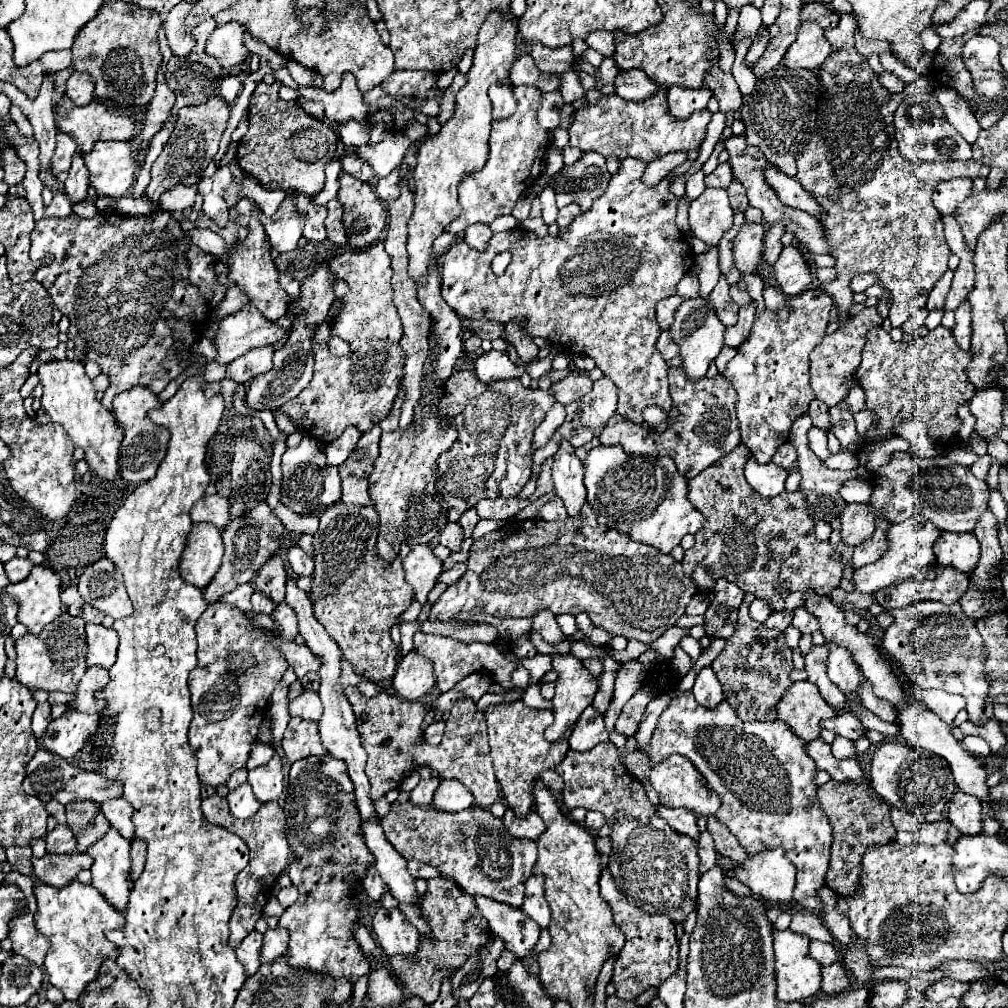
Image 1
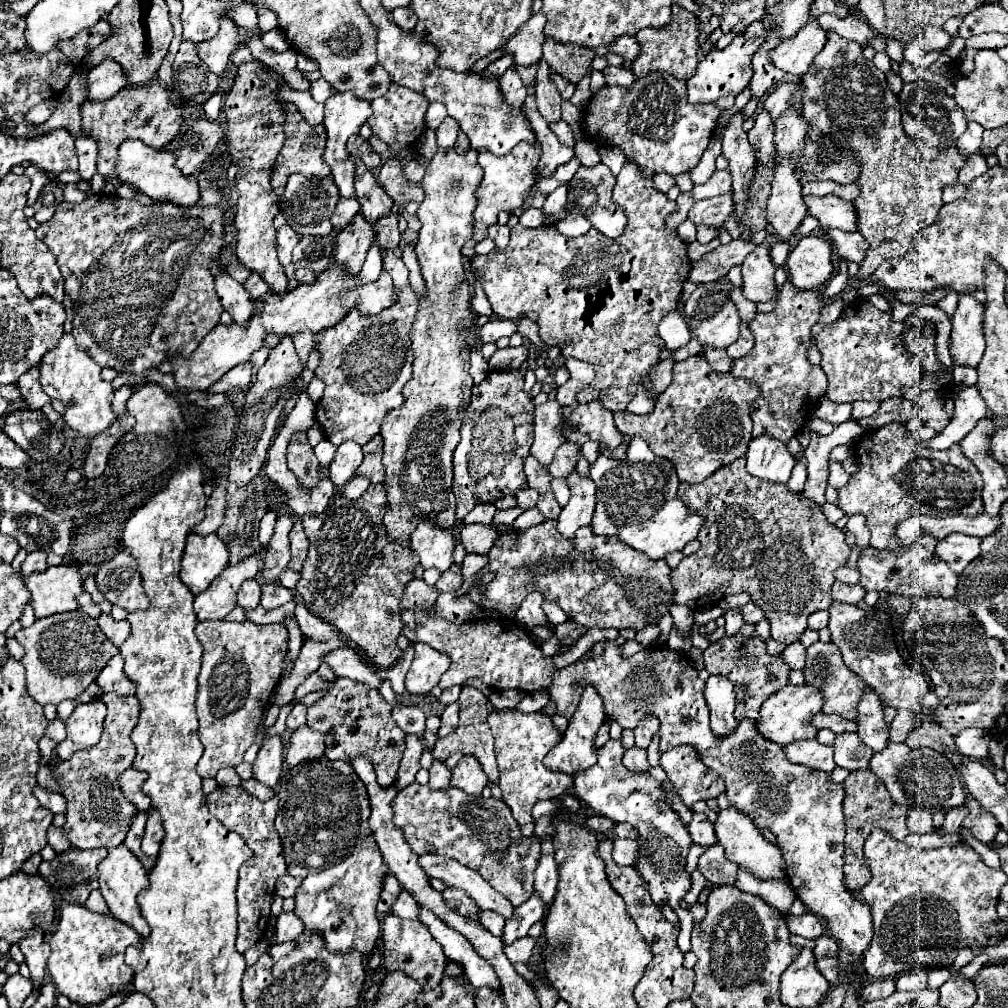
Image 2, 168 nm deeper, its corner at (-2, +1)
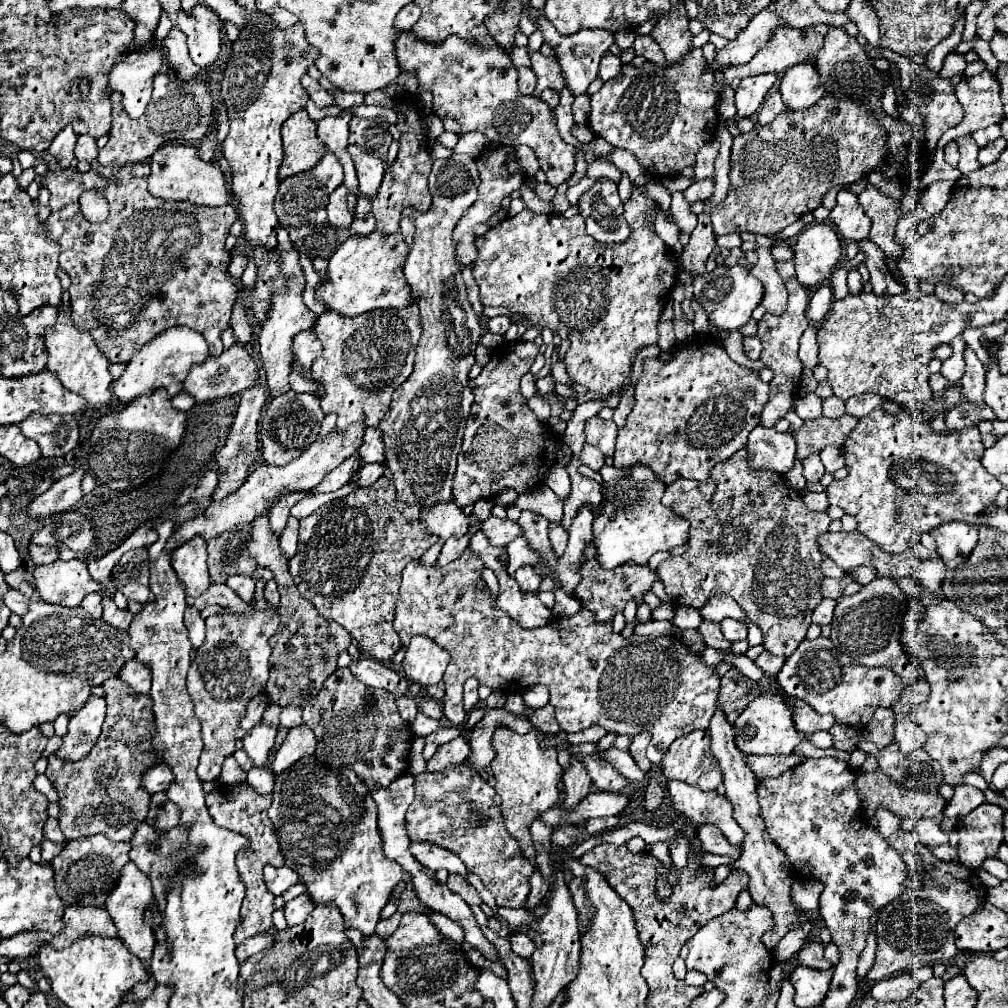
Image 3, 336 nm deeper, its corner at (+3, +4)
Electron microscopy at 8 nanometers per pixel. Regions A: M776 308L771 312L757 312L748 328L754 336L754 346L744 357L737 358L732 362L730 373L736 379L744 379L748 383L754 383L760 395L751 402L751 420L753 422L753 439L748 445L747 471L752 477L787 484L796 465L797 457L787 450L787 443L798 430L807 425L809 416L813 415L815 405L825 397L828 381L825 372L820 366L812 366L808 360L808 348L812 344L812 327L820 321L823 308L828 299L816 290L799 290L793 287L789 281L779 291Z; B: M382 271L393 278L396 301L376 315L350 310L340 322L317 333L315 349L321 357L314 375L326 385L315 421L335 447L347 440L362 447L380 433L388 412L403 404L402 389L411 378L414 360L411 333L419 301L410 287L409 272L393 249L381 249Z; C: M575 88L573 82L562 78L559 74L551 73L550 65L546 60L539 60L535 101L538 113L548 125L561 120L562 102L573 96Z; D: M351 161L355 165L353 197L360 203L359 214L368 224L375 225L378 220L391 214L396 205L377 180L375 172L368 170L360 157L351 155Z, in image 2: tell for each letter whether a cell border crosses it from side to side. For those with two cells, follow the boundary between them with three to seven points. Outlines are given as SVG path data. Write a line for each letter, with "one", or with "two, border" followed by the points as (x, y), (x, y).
A: two, border (753, 438), (760, 435), (769, 435), (786, 443)
B: one
C: two, border (551, 73), (550, 79), (563, 99)
D: one

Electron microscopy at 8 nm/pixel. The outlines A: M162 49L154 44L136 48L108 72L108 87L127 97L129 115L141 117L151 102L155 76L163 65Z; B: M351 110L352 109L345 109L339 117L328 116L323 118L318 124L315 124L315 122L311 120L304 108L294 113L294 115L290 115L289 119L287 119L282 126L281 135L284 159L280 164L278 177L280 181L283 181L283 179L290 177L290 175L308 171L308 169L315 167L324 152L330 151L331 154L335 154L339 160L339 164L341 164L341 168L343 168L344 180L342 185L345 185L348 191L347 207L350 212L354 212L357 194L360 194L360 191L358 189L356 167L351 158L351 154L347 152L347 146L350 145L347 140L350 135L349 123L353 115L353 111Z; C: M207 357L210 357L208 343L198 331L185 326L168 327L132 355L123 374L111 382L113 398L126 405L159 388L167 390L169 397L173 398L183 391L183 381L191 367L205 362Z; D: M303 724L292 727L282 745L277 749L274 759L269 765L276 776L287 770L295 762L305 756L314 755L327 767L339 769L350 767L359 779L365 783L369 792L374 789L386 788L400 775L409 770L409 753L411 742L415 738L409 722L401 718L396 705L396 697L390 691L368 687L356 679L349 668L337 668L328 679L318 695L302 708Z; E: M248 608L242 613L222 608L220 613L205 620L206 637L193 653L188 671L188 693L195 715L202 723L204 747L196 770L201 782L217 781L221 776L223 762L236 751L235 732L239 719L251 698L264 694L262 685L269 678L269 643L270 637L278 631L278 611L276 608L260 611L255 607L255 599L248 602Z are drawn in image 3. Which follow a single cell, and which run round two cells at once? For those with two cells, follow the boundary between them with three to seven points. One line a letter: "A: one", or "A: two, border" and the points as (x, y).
A: one
B: two, border (318, 124), (316, 134), (326, 150)
C: one
D: two, border (303, 724), (312, 732), (316, 740), (314, 754)
E: one

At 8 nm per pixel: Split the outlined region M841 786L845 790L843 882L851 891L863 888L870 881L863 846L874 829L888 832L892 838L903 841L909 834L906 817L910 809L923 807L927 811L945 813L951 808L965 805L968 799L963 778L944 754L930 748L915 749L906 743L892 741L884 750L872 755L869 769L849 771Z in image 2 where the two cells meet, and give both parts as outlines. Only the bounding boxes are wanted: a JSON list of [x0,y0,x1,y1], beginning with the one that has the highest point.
[[869,741,968,812],[841,769,909,890]]

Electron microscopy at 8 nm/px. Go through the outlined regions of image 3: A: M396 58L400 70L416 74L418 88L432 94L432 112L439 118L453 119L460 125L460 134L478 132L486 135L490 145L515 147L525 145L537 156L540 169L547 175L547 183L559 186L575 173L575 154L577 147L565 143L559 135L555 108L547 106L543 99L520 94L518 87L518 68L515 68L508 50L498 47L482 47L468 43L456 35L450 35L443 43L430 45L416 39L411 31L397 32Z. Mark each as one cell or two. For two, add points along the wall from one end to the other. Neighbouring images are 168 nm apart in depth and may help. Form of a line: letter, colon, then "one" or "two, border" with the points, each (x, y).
A: one

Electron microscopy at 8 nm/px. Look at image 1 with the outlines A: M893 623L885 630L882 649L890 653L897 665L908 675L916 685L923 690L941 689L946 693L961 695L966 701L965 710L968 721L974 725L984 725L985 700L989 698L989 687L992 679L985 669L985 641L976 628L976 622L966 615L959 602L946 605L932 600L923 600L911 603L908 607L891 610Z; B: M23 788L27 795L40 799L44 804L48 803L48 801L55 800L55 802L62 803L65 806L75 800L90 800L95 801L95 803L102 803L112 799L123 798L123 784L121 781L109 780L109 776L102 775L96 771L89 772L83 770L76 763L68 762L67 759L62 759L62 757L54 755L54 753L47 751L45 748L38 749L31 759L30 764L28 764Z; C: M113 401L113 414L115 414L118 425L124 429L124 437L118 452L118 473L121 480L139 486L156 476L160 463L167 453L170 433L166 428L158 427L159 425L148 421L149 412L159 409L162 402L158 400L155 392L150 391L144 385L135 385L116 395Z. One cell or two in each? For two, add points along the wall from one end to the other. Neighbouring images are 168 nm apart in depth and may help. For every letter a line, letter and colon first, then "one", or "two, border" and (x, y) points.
A: one
B: one
C: one

